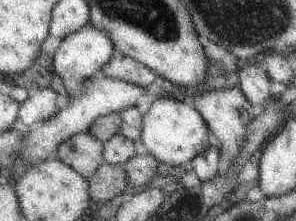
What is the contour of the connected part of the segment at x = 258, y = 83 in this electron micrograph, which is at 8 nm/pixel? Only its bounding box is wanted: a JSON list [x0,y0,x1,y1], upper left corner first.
[237,64,270,106]

